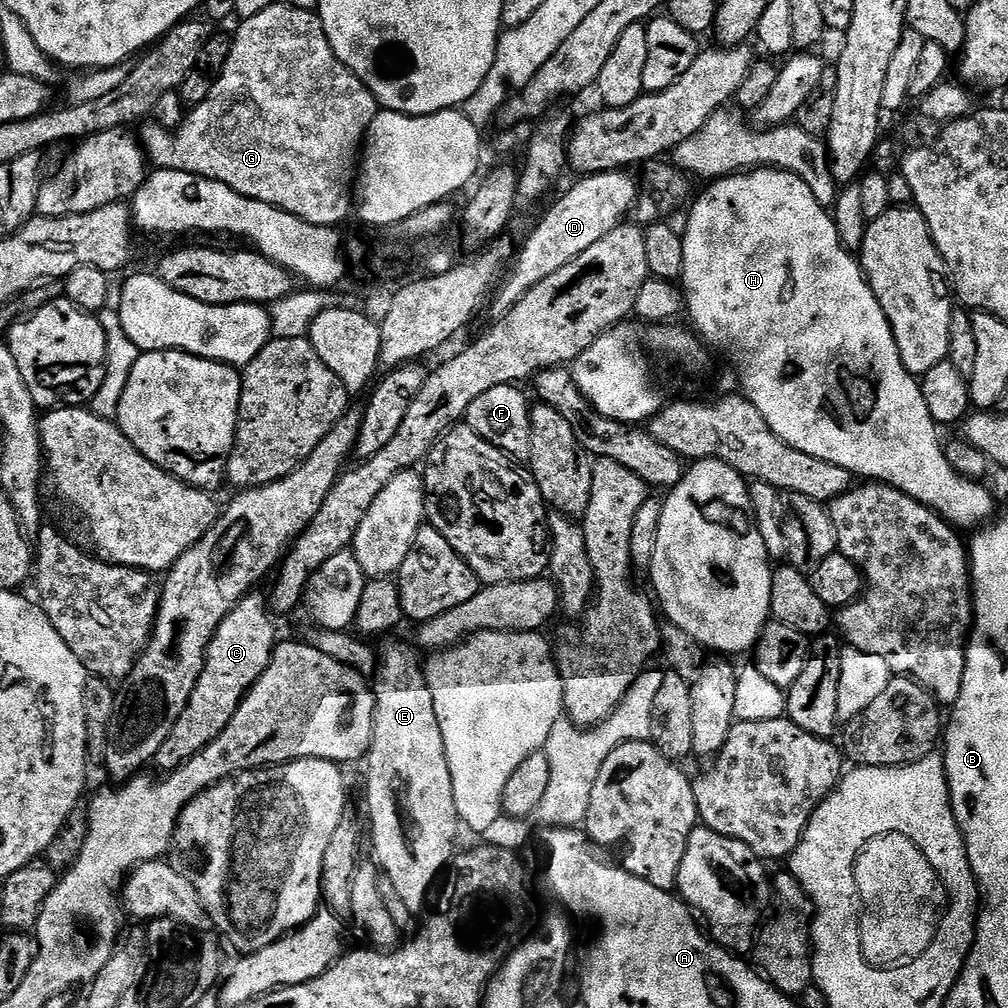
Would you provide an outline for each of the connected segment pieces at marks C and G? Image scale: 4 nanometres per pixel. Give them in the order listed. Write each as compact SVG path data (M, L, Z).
M249 594L242 597L237 604L222 618L214 638L208 643L204 669L186 702L186 710L174 722L170 738L162 742L154 764L167 774L194 758L203 748L210 746L234 716L241 701L249 689L270 666L272 649L278 643L278 635L272 629L273 617L263 595Z
M277 2L274 6L267 7L266 10L243 19L238 25L240 26L231 39L231 50L226 60L226 66L213 81L206 102L197 104L185 115L175 135L169 129L163 128L155 122L145 123L139 129L141 132L138 132L138 139L144 145L144 155L156 168L173 168L174 170L189 172L195 176L205 176L230 186L238 194L272 204L275 208L294 214L311 224L321 224L327 228L340 226L340 223L347 216L350 216L354 208L354 185L358 170L358 159L370 122L380 111L379 104L369 88L353 72L349 71L345 64L333 53L333 48L325 37L325 28L320 22L319 13L306 8L288 7L282 2Z

